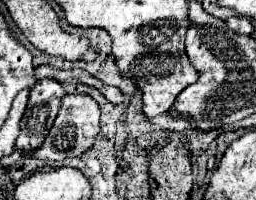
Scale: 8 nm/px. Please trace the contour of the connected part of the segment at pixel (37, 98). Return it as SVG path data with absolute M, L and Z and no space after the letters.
M38 79L34 83L34 87L30 89L28 107L20 123L20 135L16 139L16 149L22 155L36 151L36 147L44 143L44 137L58 115L60 99L64 95L66 91L54 79Z

